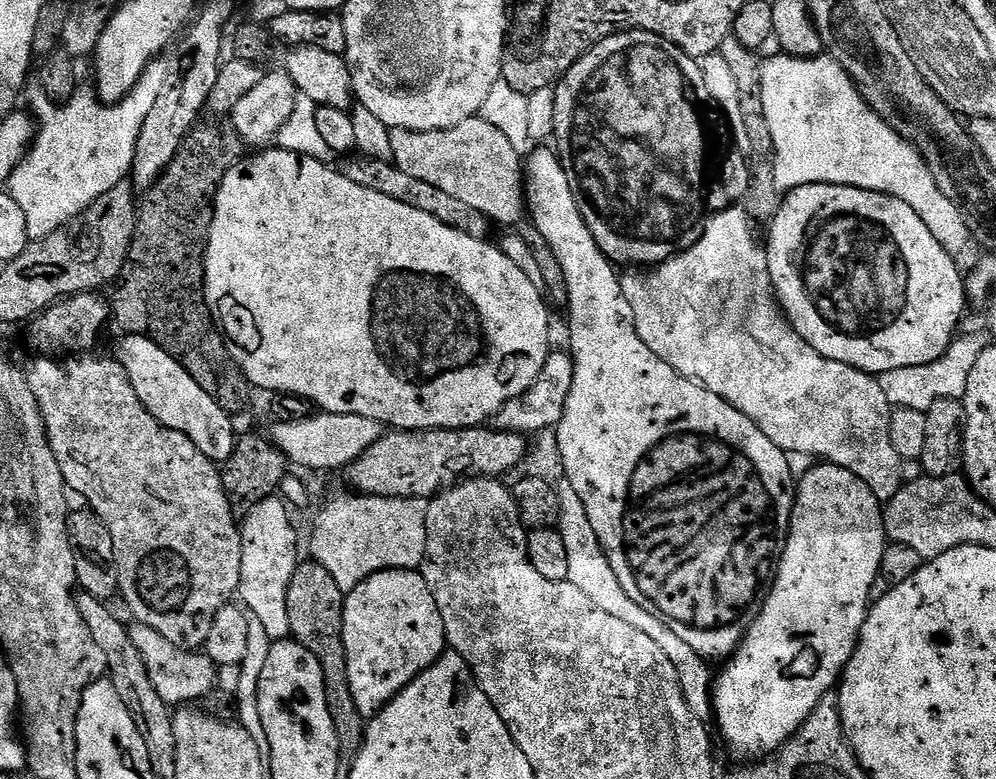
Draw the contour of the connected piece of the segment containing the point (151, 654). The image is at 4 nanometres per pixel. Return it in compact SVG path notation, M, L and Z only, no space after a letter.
M137 623L135 627L131 629L134 646L138 650L138 654L142 654L144 665L148 667L148 673L152 675L152 681L158 694L163 700L167 700L169 705L188 706L193 702L203 701L205 696L217 691L216 672L218 673L218 666L207 654L200 653L199 656L196 652L179 652L163 636L165 633L161 629L142 623Z

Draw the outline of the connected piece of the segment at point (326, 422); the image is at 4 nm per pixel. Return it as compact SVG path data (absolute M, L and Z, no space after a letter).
M321 411L302 422L277 423L274 443L288 460L289 465L300 468L313 468L316 472L328 472L331 468L347 469L378 438L385 434L383 424L375 424L373 420L363 420L361 416L343 416L333 412Z

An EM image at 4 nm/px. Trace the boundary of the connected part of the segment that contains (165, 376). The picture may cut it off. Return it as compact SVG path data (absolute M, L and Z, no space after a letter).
M124 334L119 338L115 359L119 360L122 370L126 370L126 378L130 378L130 386L134 386L134 394L138 394L142 406L162 427L186 434L206 458L214 462L228 460L238 439L238 432L232 429L233 417L224 412L222 406L218 406L218 402L214 402L214 398L210 398L190 374L186 374L179 362L162 350L162 346L141 336Z

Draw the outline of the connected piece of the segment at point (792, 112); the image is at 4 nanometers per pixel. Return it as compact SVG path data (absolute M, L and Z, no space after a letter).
M777 54L763 61L760 70L762 82L762 106L766 122L770 126L770 138L774 138L774 182L781 190L801 188L807 184L841 184L854 186L871 192L885 192L887 196L898 198L926 222L926 230L938 238L943 248L959 254L970 244L968 227L959 210L938 190L932 181L930 170L924 157L916 147L908 144L885 120L860 97L856 84L846 74L837 60L827 54L814 57Z

